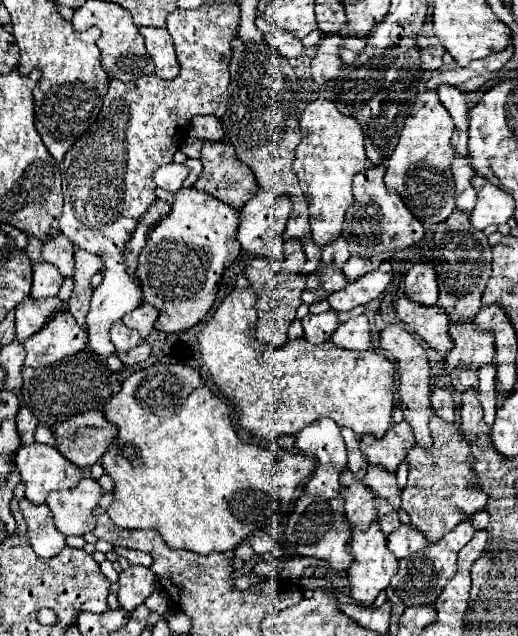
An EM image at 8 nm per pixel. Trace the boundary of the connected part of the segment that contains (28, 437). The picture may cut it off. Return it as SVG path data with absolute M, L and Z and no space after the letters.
M20 398L20 408L16 414L16 428L18 428L18 436L20 436L20 444L28 446L34 442L34 430L36 430L38 422L34 418L34 414L24 406L22 398Z

